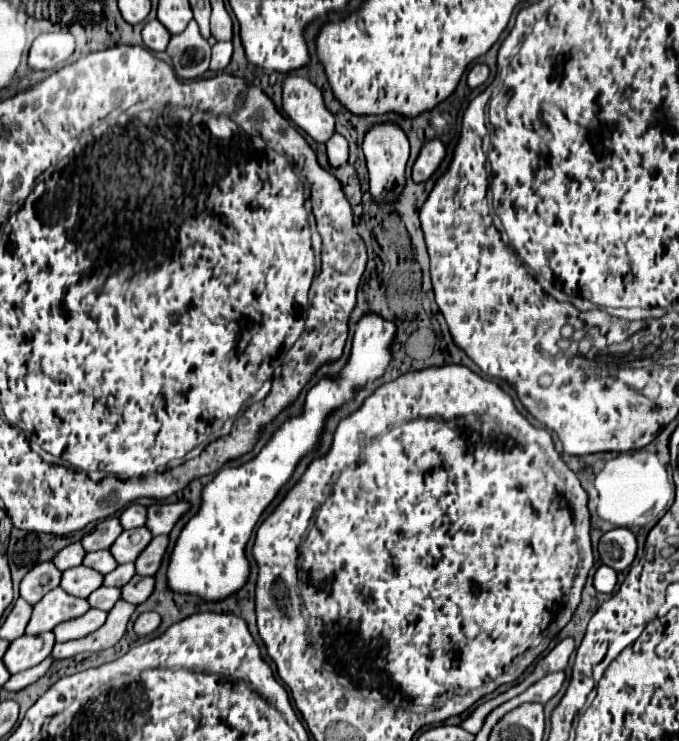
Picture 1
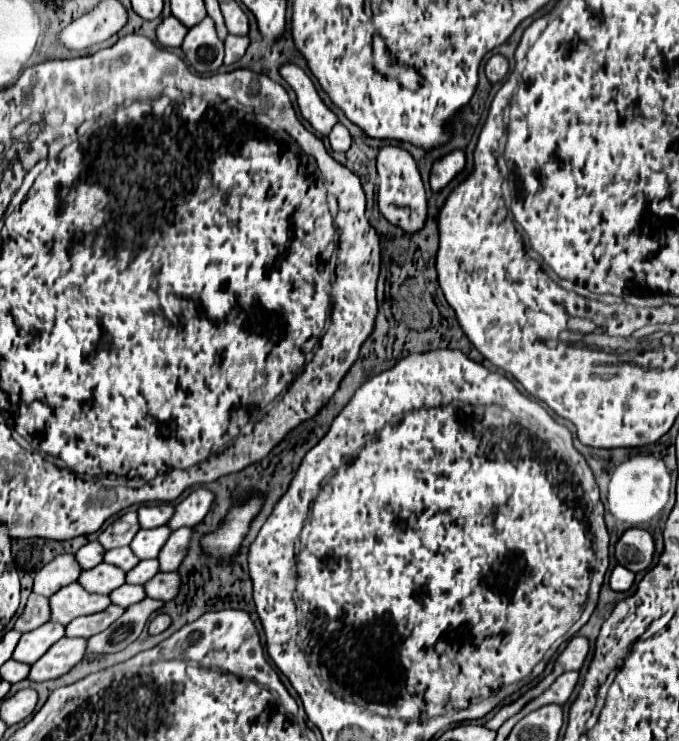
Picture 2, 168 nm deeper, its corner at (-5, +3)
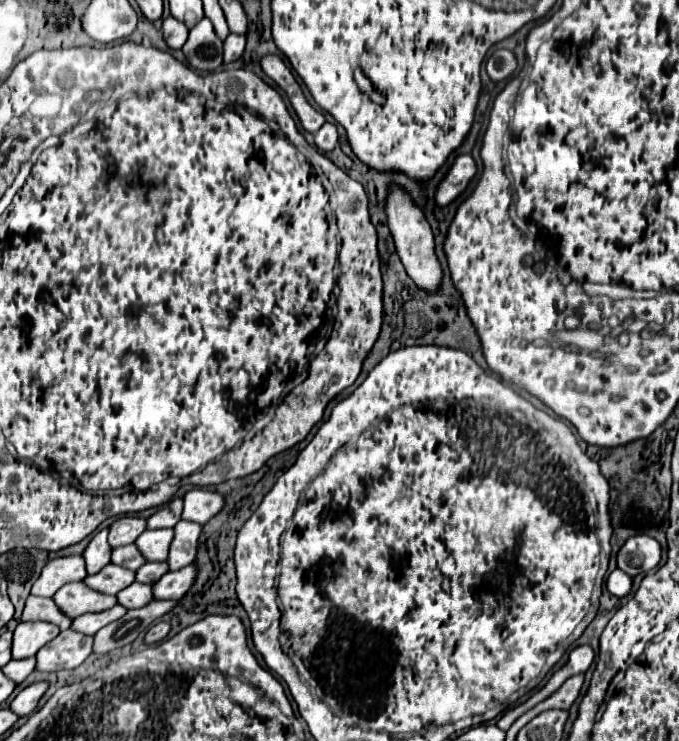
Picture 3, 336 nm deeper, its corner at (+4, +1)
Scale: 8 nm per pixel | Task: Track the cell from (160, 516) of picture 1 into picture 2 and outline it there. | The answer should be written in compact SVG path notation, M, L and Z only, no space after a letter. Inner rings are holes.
M196 488L188 498L184 498L176 506L176 514L172 516L168 526L172 530L178 530L182 526L192 528L192 526L200 524L204 520L204 516L208 514L212 502L214 502L214 494L208 488Z

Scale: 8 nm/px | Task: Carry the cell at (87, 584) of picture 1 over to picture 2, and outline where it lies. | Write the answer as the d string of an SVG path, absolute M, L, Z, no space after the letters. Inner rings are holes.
M98 564L92 570L84 570L78 578L78 582L88 590L88 592L96 592L96 594L110 594L112 590L120 588L124 584L126 572L112 566L112 564Z

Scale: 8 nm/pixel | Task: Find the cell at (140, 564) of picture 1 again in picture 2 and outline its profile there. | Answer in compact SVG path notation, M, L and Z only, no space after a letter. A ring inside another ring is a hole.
M178 528L172 532L172 536L168 538L166 546L158 556L162 572L176 572L180 568L182 560L188 554L190 540L192 540L192 528Z

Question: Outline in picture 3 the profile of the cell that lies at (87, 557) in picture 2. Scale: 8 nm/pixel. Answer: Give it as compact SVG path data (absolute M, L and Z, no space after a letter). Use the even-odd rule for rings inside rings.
M101 530L83 552L87 574L97 574L103 566L107 566L111 558L111 546L107 544L107 530Z

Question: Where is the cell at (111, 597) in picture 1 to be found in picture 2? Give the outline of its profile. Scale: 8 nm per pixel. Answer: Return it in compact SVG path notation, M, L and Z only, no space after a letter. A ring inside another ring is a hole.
M124 584L120 588L116 588L112 594L112 604L118 604L122 608L128 608L140 600L146 598L146 592L144 592L144 586L134 586L134 584Z

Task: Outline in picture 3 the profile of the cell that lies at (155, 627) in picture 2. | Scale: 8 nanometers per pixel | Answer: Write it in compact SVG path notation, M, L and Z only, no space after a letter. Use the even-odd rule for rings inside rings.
M157 622L157 624L153 624L153 626L147 630L147 634L145 634L145 642L147 642L147 644L161 642L161 640L169 634L169 630L171 630L171 626L169 626L167 622Z

